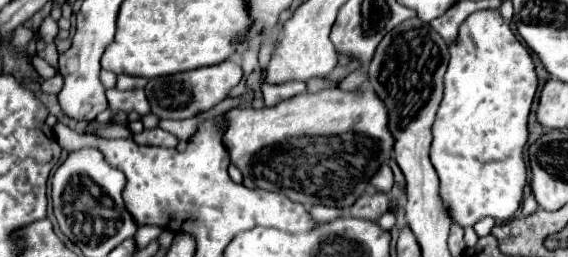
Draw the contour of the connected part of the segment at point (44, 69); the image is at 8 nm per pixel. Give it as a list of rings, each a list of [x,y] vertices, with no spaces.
[[[34,55],[32,60],[32,65],[36,72],[38,72],[41,77],[43,77],[45,80],[52,78],[57,74],[57,70],[53,67],[50,67],[50,65],[44,61],[42,58],[38,57],[37,55]]]

